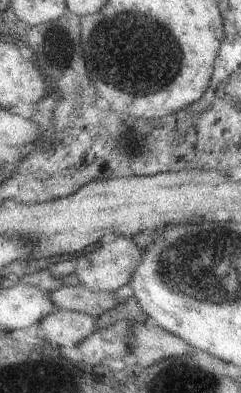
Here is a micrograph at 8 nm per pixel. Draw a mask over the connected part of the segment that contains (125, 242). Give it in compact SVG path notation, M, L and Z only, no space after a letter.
M120 235L110 244L80 257L74 274L80 285L93 291L115 291L131 282L134 270L142 264L142 250L134 238Z

